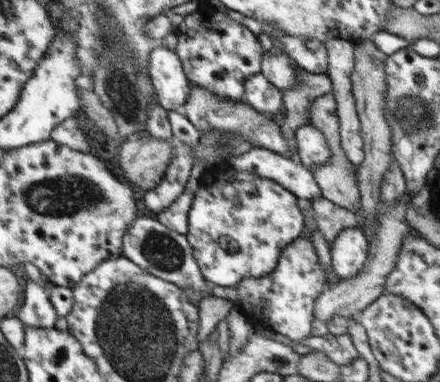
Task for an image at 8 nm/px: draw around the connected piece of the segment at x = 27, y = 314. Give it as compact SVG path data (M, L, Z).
M27 281L26 299L17 314L18 319L27 326L35 328L53 328L57 322L57 310L49 300L48 287Z

